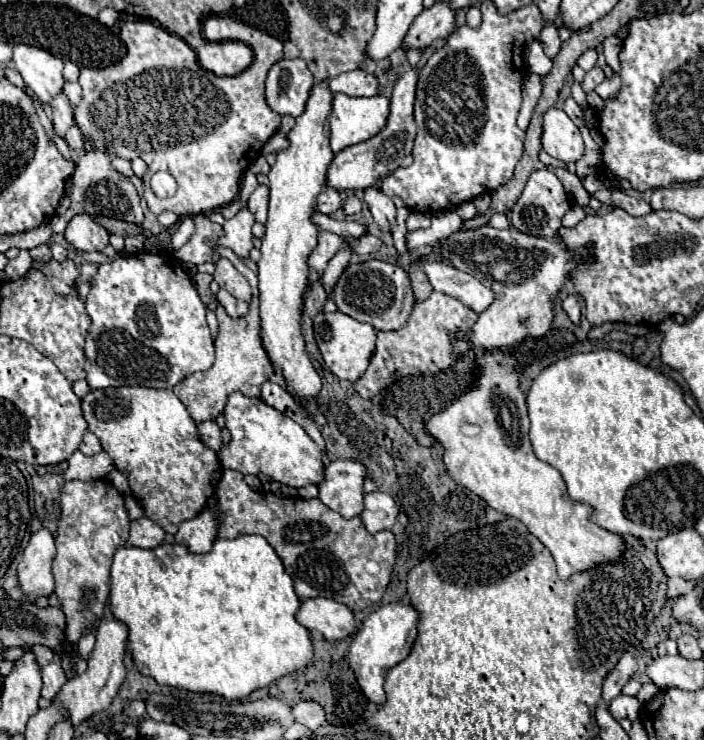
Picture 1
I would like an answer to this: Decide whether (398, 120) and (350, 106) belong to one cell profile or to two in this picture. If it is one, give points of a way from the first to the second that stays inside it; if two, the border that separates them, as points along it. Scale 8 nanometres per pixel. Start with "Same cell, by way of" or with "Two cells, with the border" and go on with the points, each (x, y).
Two cells, with the border (334, 154), (340, 153), (351, 145), (362, 143), (377, 135), (386, 125), (390, 111), (390, 99)

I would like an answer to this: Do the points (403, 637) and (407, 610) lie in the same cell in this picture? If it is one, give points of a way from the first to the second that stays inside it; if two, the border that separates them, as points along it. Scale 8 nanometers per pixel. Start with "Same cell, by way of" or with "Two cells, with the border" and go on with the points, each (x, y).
Same cell, by way of (405, 625)

